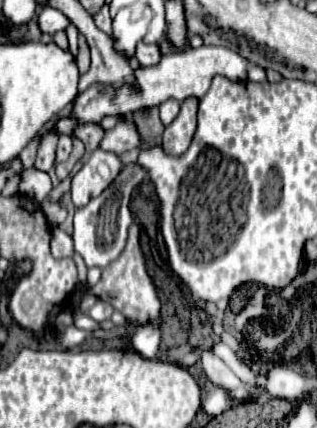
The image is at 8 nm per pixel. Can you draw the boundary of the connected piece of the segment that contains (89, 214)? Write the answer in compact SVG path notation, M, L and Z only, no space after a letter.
M133 162L129 166L123 166L123 170L119 172L119 176L113 180L113 184L109 188L105 188L97 198L93 198L87 206L77 208L75 210L75 218L73 218L73 242L75 242L75 252L85 260L87 266L97 266L97 268L105 268L109 262L113 262L127 240L127 230L133 222L131 210L129 210L129 202L133 196L133 190L143 184L147 180L147 170Z

